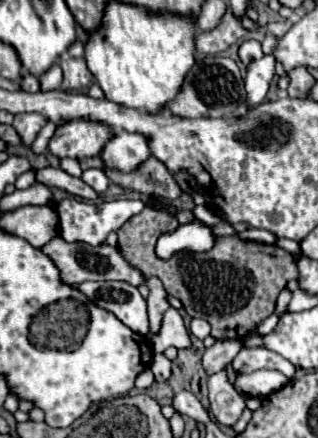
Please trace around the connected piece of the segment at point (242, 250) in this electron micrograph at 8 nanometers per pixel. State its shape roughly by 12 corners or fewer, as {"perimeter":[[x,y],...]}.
{"perimeter":[[144,207],[122,257],[158,277],[216,339],[244,339],[298,277],[278,245],[216,237],[156,257],[178,219]]}

